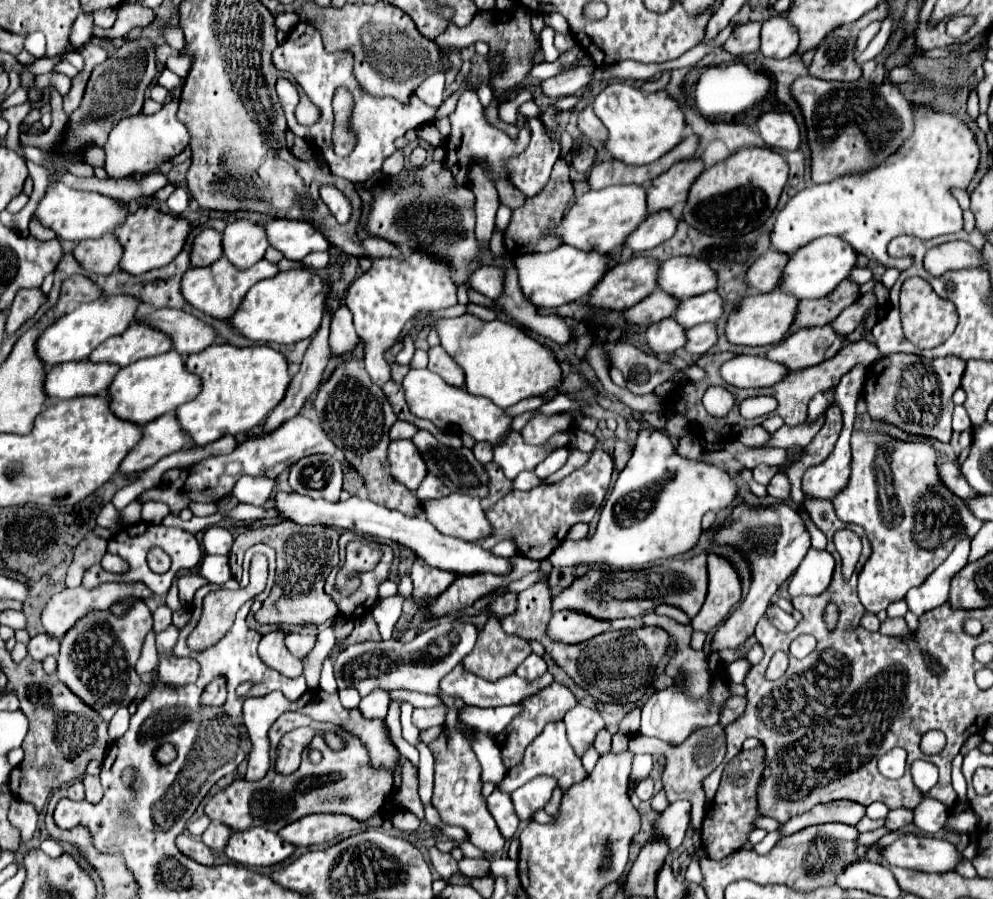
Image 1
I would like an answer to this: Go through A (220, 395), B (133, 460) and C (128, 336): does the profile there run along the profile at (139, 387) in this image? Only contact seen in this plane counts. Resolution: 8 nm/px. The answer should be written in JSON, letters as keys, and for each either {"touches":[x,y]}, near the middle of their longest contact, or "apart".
{"A":{"touches":[200,385]},"B":{"touches":[156,418]},"C":{"touches":[146,357]}}

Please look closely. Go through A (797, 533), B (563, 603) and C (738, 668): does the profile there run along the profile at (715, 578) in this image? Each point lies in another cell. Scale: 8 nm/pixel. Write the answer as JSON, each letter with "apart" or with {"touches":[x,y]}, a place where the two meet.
{"A":{"touches":[731,611]},"B":{"touches":[707,586]},"C":"apart"}

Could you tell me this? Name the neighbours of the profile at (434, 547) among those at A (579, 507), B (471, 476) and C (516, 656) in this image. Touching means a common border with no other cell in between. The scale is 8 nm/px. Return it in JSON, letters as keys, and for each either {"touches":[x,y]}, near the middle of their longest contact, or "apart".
{"A":{"touches":[482,547]},"B":"apart","C":"apart"}

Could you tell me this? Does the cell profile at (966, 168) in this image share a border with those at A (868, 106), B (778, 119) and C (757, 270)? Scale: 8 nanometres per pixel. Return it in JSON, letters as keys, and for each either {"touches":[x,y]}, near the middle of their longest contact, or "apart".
{"A":{"touches":[881,163]},"B":"apart","C":{"touches":[779,251]}}

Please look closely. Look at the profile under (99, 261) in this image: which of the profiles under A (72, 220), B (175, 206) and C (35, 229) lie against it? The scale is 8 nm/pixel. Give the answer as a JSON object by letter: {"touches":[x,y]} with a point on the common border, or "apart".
{"A":{"touches":[94,238]},"B":"apart","C":"apart"}

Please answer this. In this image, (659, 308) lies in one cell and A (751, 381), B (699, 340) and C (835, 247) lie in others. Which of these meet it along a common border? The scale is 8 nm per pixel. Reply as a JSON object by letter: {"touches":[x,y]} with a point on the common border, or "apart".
{"A":"apart","B":"apart","C":"apart"}

